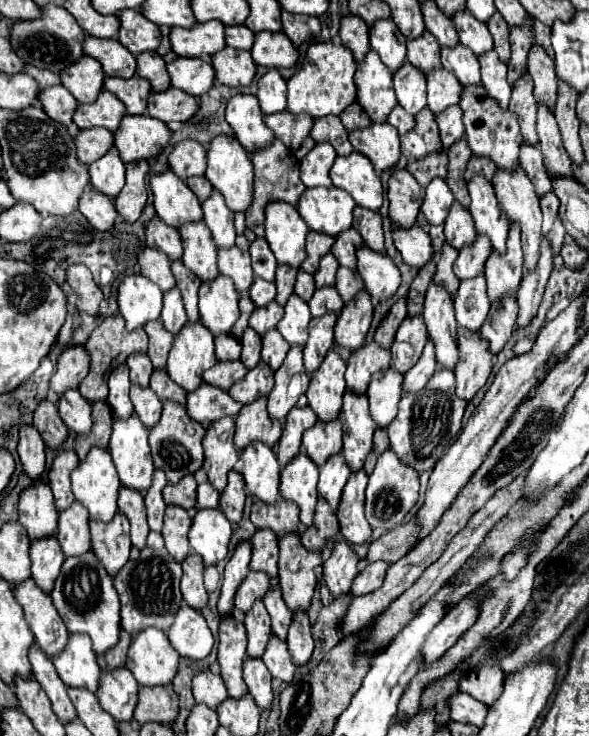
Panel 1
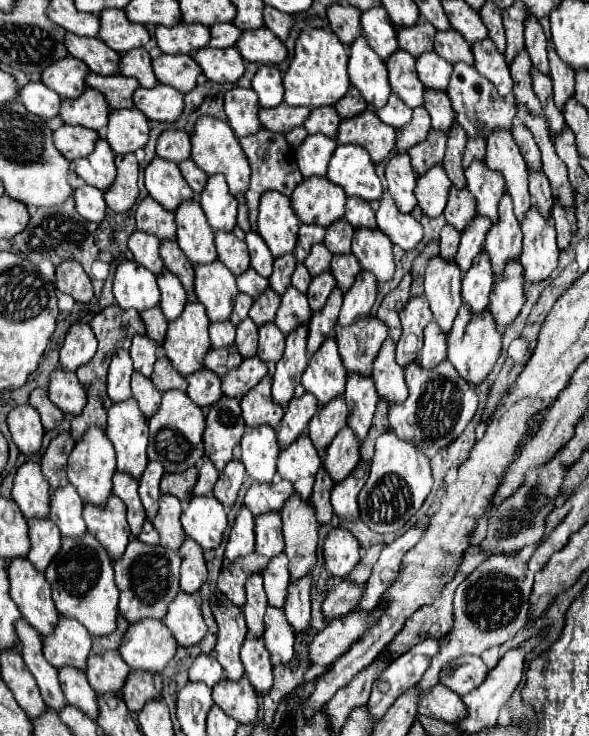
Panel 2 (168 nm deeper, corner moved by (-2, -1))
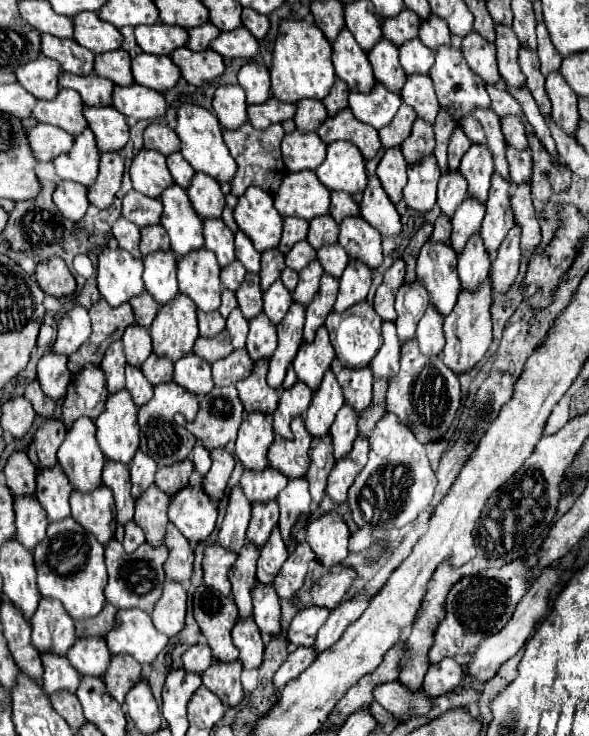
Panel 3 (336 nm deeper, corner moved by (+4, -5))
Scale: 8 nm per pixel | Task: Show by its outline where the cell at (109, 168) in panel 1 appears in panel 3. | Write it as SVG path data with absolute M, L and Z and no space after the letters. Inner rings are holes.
M86 128L80 136L74 138L74 148L68 154L54 158L56 174L62 180L72 180L88 188L98 176L98 156L100 150L96 146L94 134Z

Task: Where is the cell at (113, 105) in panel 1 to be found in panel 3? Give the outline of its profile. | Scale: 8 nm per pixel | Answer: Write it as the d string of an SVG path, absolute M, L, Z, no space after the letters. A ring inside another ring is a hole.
M62 88L54 100L50 100L50 102L40 100L36 104L32 116L38 122L58 126L58 128L70 132L72 136L78 136L78 132L86 130L86 118L82 116L84 108L86 108L86 104L82 104L82 98L78 96L78 92Z

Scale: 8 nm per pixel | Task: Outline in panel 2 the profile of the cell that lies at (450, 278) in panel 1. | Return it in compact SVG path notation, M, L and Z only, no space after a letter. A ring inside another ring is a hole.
M446 224L440 232L440 254L446 256L448 260L452 260L456 256L456 248L458 248L458 240L460 240L460 232L456 232L454 226Z

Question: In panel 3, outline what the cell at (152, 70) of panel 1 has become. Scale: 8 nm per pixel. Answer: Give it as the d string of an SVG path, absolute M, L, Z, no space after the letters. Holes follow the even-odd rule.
M126 50L98 54L94 72L102 78L116 82L118 86L134 84L134 76L130 76L130 54Z

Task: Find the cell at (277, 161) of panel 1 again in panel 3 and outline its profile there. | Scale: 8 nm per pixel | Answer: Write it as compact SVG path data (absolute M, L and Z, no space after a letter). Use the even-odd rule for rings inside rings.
M244 124L238 130L224 130L224 142L232 154L232 158L238 164L238 172L232 180L232 194L234 196L242 196L242 192L246 192L248 186L258 186L264 188L270 194L276 194L282 178L286 176L286 166L282 160L282 152L280 152L280 144L282 144L282 136L284 130L280 124L272 124L266 130L256 130L252 124Z

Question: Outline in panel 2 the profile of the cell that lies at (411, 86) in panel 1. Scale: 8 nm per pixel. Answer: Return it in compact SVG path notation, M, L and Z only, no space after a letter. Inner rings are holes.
M404 50L394 52L386 62L388 68L388 80L392 86L392 92L404 100L410 108L422 106L424 102L424 84L420 84L420 78L416 76L416 58Z

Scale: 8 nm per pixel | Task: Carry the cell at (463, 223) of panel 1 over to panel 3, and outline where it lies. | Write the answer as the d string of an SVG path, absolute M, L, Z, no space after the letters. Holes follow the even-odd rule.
M450 172L444 174L438 182L438 206L442 210L442 214L446 216L454 216L456 208L468 198L466 194L466 180L462 178L462 174Z

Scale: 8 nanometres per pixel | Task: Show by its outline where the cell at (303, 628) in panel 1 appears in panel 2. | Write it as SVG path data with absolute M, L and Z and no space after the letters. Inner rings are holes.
M308 572L300 580L292 580L288 584L284 612L296 632L306 630L306 626L310 622L310 588L312 588L312 572Z

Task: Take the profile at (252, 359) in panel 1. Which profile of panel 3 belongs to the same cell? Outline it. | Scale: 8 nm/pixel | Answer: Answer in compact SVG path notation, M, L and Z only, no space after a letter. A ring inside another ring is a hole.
M240 308L232 310L232 314L226 320L226 330L230 332L232 346L236 350L242 350L246 346L246 332L248 332L248 320L242 316Z

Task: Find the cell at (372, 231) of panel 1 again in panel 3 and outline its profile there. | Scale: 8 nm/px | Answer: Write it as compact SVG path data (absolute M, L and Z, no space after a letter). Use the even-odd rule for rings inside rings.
M332 192L332 204L330 204L330 214L332 218L340 224L346 216L358 216L360 206L354 202L354 198L346 192Z

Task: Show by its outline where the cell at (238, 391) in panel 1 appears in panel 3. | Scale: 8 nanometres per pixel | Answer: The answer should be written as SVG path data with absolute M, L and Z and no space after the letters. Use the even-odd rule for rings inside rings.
M234 350L230 356L212 364L212 378L216 386L238 384L238 380L244 380L246 376L250 376L252 368L254 368L254 362L250 360L248 352Z

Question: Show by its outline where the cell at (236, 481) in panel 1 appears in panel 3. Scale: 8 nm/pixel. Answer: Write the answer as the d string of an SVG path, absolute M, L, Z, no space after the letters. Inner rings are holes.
M224 448L214 450L214 454L210 454L210 458L212 458L212 468L204 476L204 490L212 500L218 502L224 498L224 492L226 492L226 486L232 476L236 460Z

